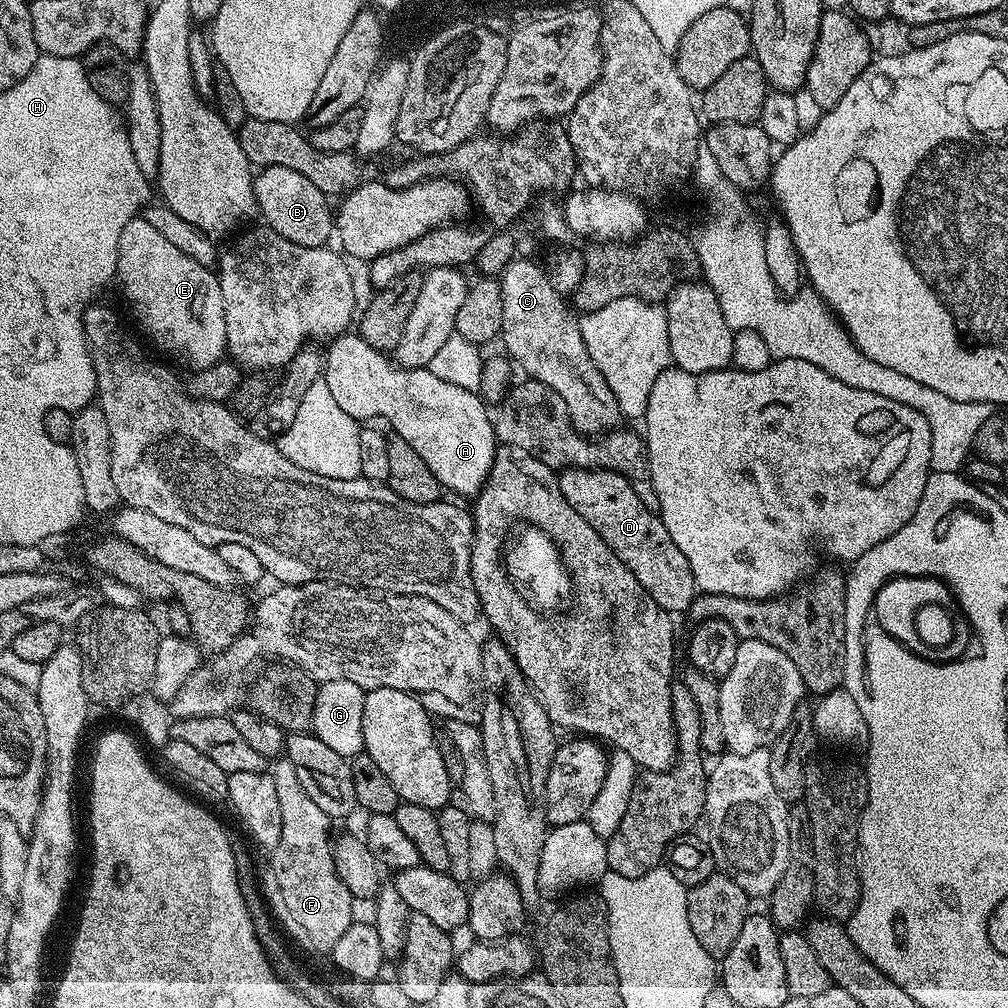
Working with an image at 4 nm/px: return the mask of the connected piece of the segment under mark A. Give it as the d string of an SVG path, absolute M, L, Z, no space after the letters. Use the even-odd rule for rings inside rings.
M343 334L337 336L331 341L326 348L326 355L322 360L322 378L326 382L326 386L330 386L330 394L338 402L341 410L346 410L346 414L350 414L357 422L372 422L375 416L381 416L386 423L392 427L391 431L397 436L406 438L406 442L410 442L410 446L414 446L422 457L422 462L426 462L426 466L430 466L430 474L434 474L434 478L438 478L441 489L457 492L460 496L475 497L480 489L484 487L484 483L488 480L490 474L490 466L496 457L498 441L496 438L496 429L494 427L493 417L490 415L489 409L486 407L484 400L473 389L463 388L462 386L454 386L454 382L446 382L442 378L438 378L438 374L432 372L431 367L427 368L401 368L395 359L389 358L385 353L380 352L374 346L370 346L359 334Z

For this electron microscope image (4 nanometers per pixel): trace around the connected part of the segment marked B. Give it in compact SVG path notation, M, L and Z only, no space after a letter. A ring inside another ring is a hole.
M274 166L273 168L262 168L255 173L252 185L254 186L254 194L256 195L256 207L259 215L265 216L266 224L284 238L288 238L291 242L296 242L299 246L306 247L325 247L329 243L327 241L334 236L334 212L328 209L326 197L322 190L318 190L318 186L314 186L314 182L310 182L302 174L298 174L294 170L286 170L286 166Z

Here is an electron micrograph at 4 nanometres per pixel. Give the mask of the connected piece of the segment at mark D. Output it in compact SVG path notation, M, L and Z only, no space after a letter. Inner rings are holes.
M575 466L563 469L558 479L566 502L570 502L570 506L574 506L574 510L578 510L578 514L582 514L594 530L598 530L610 550L614 550L616 557L632 571L634 578L642 582L646 594L650 594L658 606L670 613L687 613L698 595L690 562L686 562L686 554L674 546L674 538L670 538L659 515L648 508L638 494L634 494L631 482L610 468Z

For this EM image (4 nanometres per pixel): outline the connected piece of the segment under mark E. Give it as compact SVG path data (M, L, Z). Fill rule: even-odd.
M134 218L122 226L116 276L145 334L162 351L185 360L192 370L209 368L225 355L226 318L217 273L194 262L194 258L186 258L186 254L182 254L174 242L162 238L150 222Z

